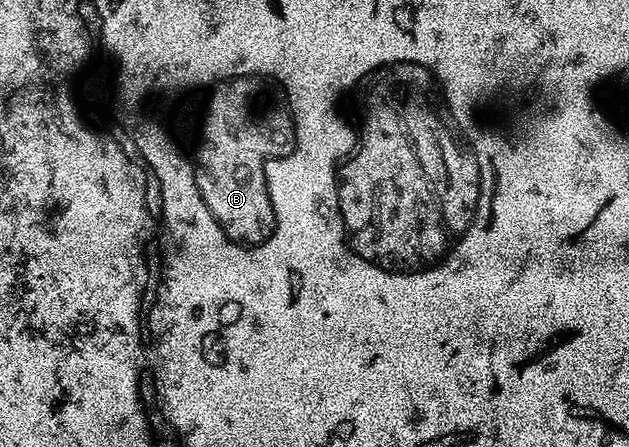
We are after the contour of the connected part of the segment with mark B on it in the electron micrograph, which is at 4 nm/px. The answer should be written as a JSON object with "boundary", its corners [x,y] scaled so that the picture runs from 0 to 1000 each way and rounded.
{"boundary":[[[324,376],[312,398],[321,443],[348,497],[350,512],[370,546],[409,555],[432,530],[439,512],[439,472],[429,452],[426,387],[415,376]]]}

